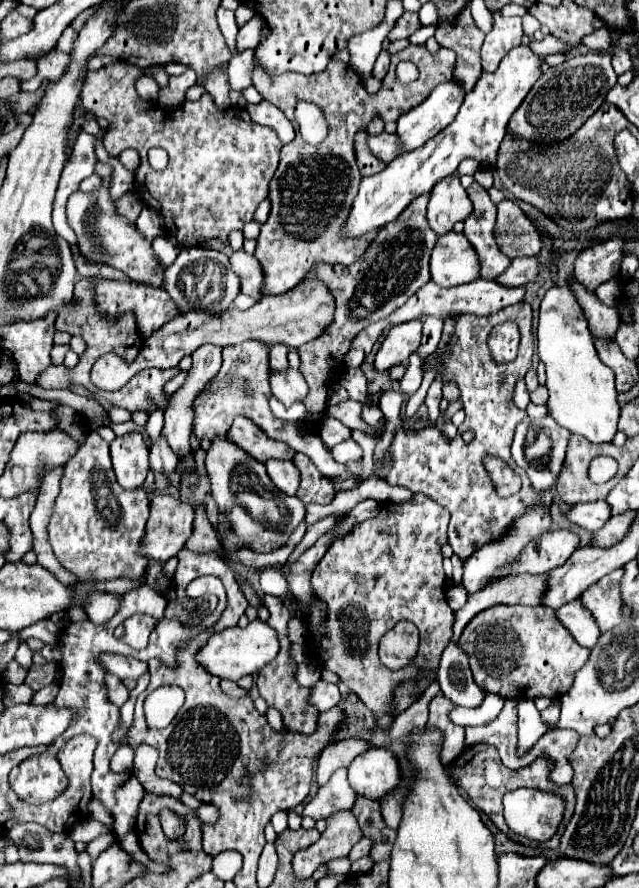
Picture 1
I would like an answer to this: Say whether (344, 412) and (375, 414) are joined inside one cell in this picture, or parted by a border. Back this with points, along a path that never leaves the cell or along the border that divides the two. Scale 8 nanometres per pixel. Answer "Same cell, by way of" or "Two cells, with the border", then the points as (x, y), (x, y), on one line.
Two cells, with the border (364, 406), (362, 412), (363, 419), (365, 420), (365, 423), (368, 423), (369, 426), (372, 426), (376, 430), (375, 435)

